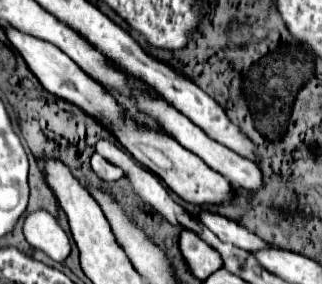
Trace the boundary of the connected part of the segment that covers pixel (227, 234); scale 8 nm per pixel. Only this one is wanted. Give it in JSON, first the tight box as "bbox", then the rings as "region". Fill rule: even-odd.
{"bbox":[200,213,278,251],"region":[[[200,213],[200,221],[212,231],[216,233],[222,241],[228,241],[240,249],[246,249],[246,251],[260,251],[260,249],[278,249],[276,245],[270,245],[266,243],[264,239],[260,239],[258,235],[254,235],[252,231],[248,231],[246,227],[242,227],[240,223],[232,221],[232,219],[226,219],[222,215],[216,215],[216,213]]]}

